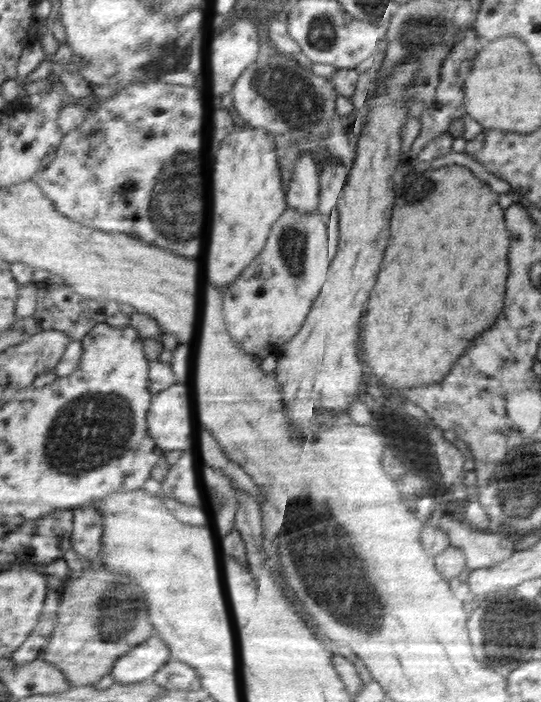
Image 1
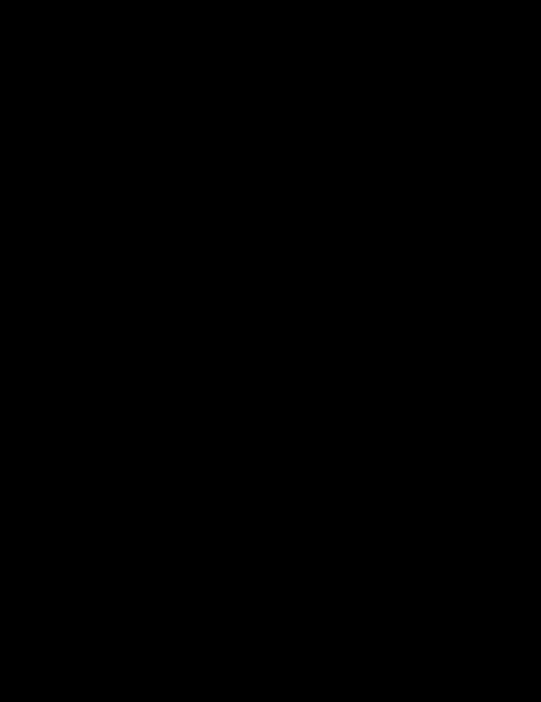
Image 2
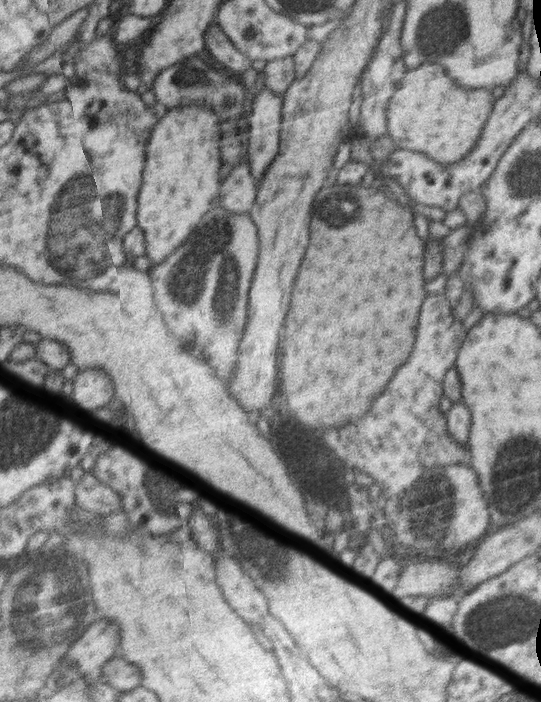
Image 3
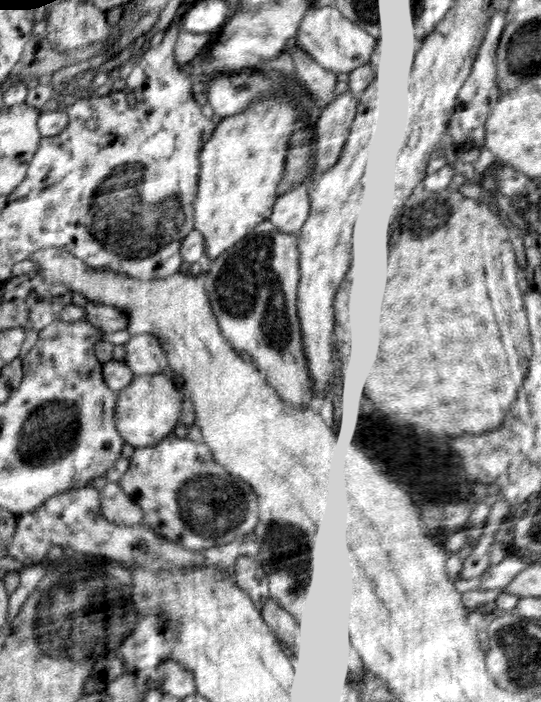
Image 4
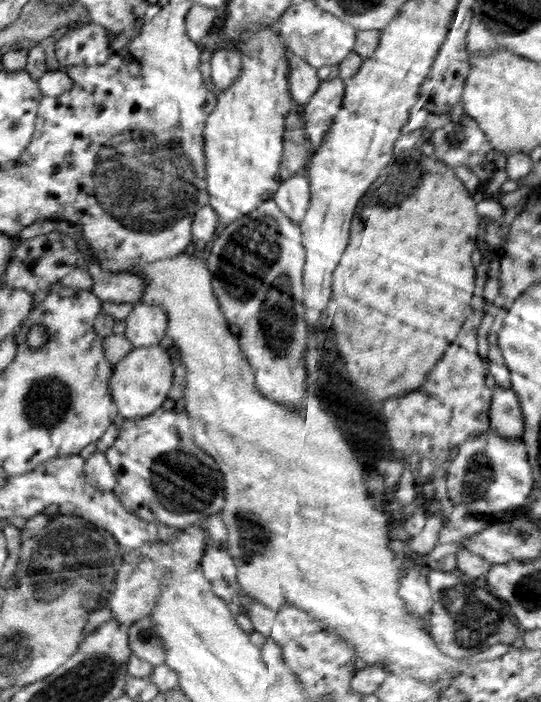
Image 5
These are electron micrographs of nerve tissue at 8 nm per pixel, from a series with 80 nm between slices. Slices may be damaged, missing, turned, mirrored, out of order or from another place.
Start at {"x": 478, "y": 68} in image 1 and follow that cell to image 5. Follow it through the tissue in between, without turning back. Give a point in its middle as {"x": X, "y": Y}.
{"x": 519, "y": 101}

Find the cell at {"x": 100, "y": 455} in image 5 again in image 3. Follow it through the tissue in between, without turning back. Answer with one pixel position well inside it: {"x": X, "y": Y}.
{"x": 93, "y": 497}

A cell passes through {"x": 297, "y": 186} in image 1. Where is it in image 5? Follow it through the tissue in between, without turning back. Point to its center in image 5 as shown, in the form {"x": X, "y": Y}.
{"x": 295, "y": 198}

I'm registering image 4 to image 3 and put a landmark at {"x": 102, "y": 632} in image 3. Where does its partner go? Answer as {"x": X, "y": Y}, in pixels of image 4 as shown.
{"x": 144, "y": 641}

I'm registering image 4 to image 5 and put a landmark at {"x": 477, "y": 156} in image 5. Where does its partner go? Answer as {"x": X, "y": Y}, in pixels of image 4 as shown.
{"x": 505, "y": 189}

